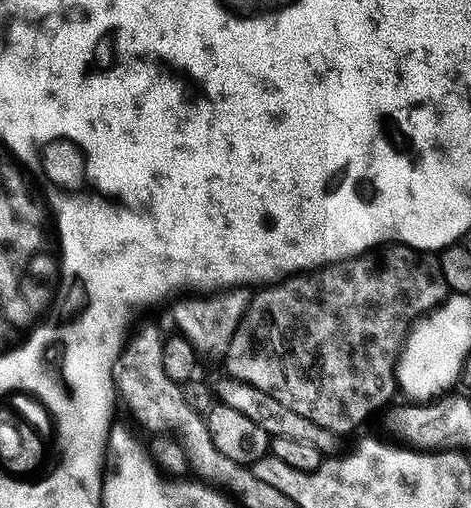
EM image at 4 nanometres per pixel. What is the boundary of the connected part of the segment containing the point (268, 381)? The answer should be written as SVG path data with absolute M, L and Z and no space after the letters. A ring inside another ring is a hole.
M391 243L354 259L342 259L316 271L279 279L263 286L257 294L251 298L236 333L232 333L232 341L224 353L225 370L271 394L276 401L316 425L345 437L373 411L380 410L394 391L396 395L398 359L407 343L408 332L415 321L435 307L441 307L448 288L437 254Z

